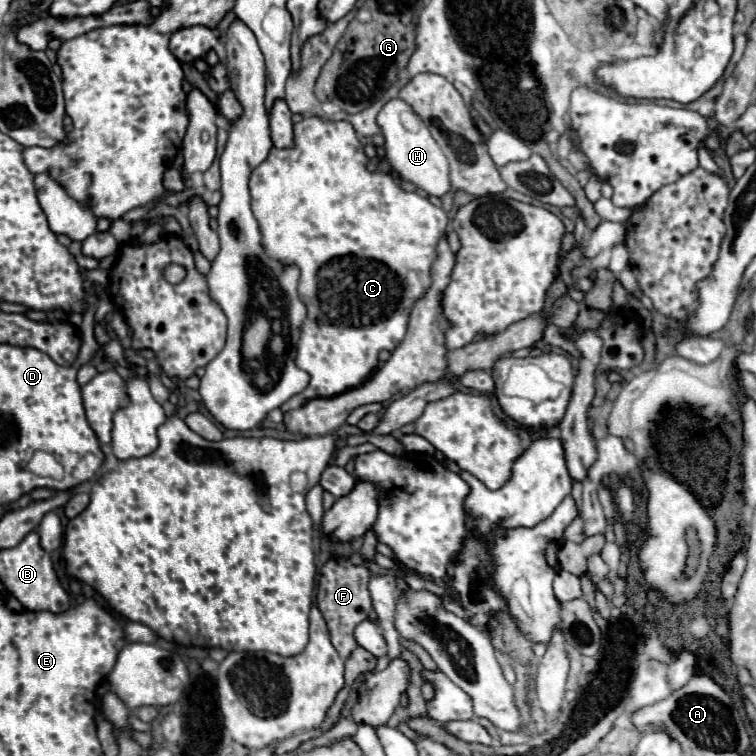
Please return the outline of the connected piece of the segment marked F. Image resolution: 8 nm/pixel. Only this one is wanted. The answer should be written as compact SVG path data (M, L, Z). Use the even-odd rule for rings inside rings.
M331 558L321 568L319 590L317 590L317 608L321 610L321 614L327 622L327 628L329 628L331 642L343 660L357 648L357 642L353 638L353 628L359 622L363 622L365 618L369 618L369 614L373 612L371 596L367 590L369 578L371 578L369 570L363 564L353 566L349 560L343 560L343 558Z

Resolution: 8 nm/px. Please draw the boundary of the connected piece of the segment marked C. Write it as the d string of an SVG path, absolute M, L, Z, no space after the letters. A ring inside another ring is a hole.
M311 116L311 118L303 118L301 122L297 122L293 126L293 146L291 148L273 148L267 156L267 160L257 166L249 178L249 190L251 190L251 210L259 222L259 230L261 230L261 244L263 244L263 250L267 252L269 258L273 260L279 260L281 264L295 264L299 270L301 270L301 276L299 276L299 298L301 302L307 306L307 318L303 320L301 324L301 336L299 336L299 342L297 342L297 356L295 356L295 364L305 370L311 380L309 380L309 386L291 396L281 408L283 412L287 410L295 410L299 408L301 404L305 404L305 400L311 400L311 398L329 398L329 396L335 396L335 394L341 394L341 392L347 392L351 388L357 388L361 386L373 372L375 368L379 366L379 352L381 350L389 350L393 352L405 338L405 332L407 332L407 322L409 322L409 310L413 308L413 300L409 298L409 294L405 294L405 278L411 270L415 270L415 274L419 276L421 280L421 292L429 288L431 280L429 280L429 268L433 264L433 256L435 256L435 248L437 248L437 240L445 234L445 228L449 224L449 216L447 212L443 212L439 206L431 204L427 198L423 198L421 194L417 192L405 192L399 188L397 180L393 174L389 172L371 172L367 168L367 156L363 152L363 146L353 130L353 126L349 122L333 122L333 120L323 120L323 118L317 118L317 116Z

